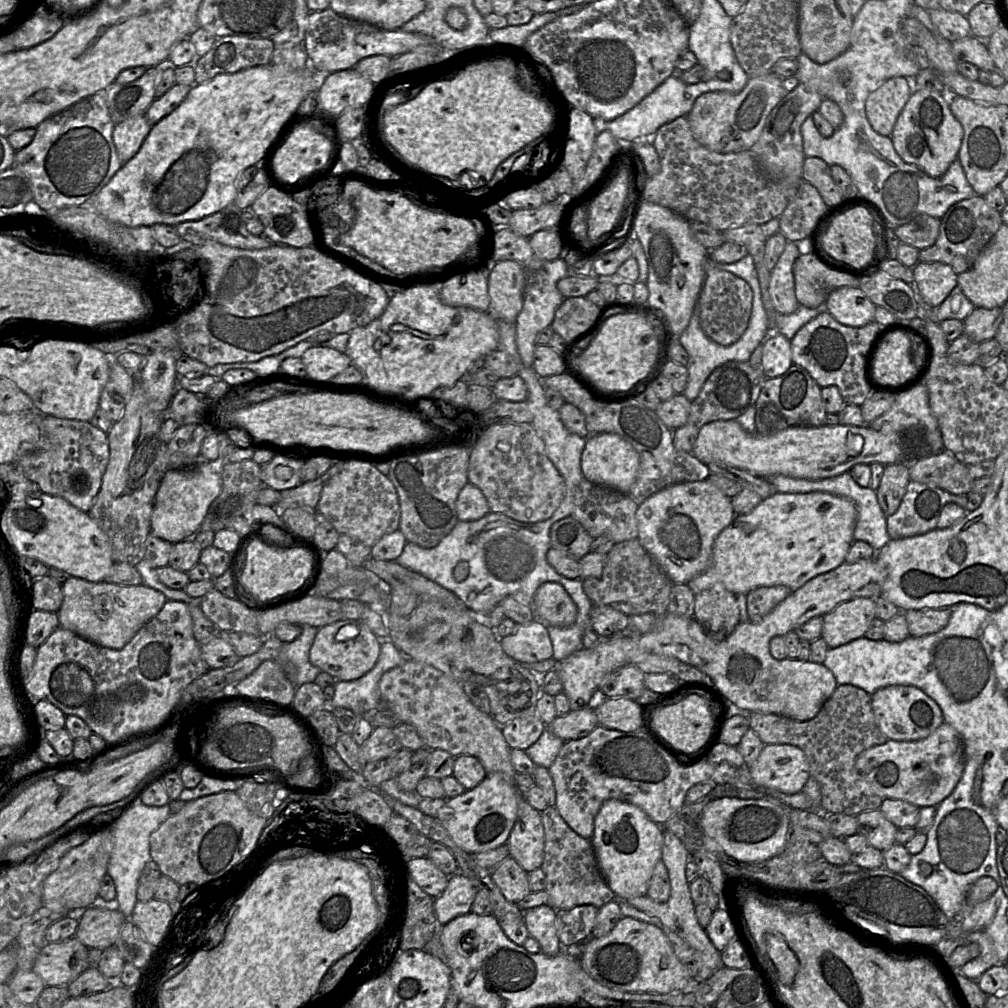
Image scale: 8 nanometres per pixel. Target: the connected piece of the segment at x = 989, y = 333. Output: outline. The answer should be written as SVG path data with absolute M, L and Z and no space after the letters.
M976 308L963 320L963 334L977 343L993 339L1002 321L1002 308Z

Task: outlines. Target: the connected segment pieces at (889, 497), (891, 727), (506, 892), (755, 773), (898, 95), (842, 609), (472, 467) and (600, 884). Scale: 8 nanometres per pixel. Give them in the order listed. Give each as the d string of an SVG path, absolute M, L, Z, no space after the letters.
M894 463L885 466L876 494L880 508L886 517L898 510L909 481L909 464Z
M892 685L871 695L875 719L888 740L917 741L931 735L944 722L940 706L924 691L914 686Z
M512 857L504 859L492 872L491 877L503 896L512 903L518 903L531 893L528 872Z
M766 744L748 769L757 787L786 794L802 791L811 776L804 752L791 744Z
M894 77L869 94L865 105L866 115L877 133L883 136L892 134L898 116L913 91L910 79Z
M855 598L838 605L823 616L821 638L831 649L864 637L873 619L876 605L873 598Z
M495 423L469 436L468 482L484 493L490 510L525 523L549 519L560 506L566 484L548 458L531 423Z
M555 805L540 811L544 827L544 857L541 865L546 878L545 891L549 895L548 905L559 909L570 909L578 905L593 905L597 908L618 899L608 886L595 856L590 839L578 835L564 821Z

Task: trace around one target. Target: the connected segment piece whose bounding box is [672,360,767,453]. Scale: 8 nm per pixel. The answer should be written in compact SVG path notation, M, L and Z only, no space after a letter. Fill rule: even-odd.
M727 361L715 368L703 384L698 396L691 402L686 423L672 430L673 445L676 449L692 453L693 445L702 426L716 420L733 420L747 409L755 406L765 383L762 368L754 368L748 361Z

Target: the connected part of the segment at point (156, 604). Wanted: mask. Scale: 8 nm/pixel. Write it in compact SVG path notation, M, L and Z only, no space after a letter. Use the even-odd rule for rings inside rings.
M68 577L62 584L63 602L56 612L59 627L99 646L120 650L136 633L155 617L168 599L156 589L145 585L122 586L108 582L89 582Z

